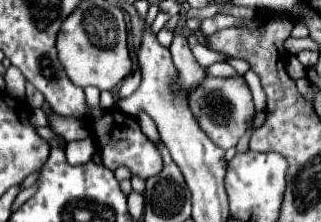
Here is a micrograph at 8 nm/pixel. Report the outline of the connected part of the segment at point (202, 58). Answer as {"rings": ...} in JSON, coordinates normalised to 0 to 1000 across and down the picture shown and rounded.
{"rings":[[[601,153],[589,162],[586,194],[589,212],[604,221],[604,257],[611,261],[614,284],[632,293],[632,302],[648,302],[667,284],[682,284],[682,275],[707,275],[707,266],[720,266],[720,257],[701,248],[701,239],[676,239],[676,230],[620,203],[620,189]]]}

